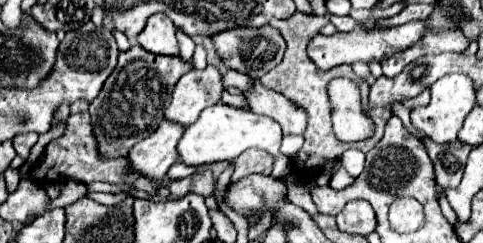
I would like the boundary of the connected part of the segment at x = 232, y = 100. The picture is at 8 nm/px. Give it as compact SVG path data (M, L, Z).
M226 89L222 93L222 103L230 106L248 108L248 102L244 94L232 95Z

